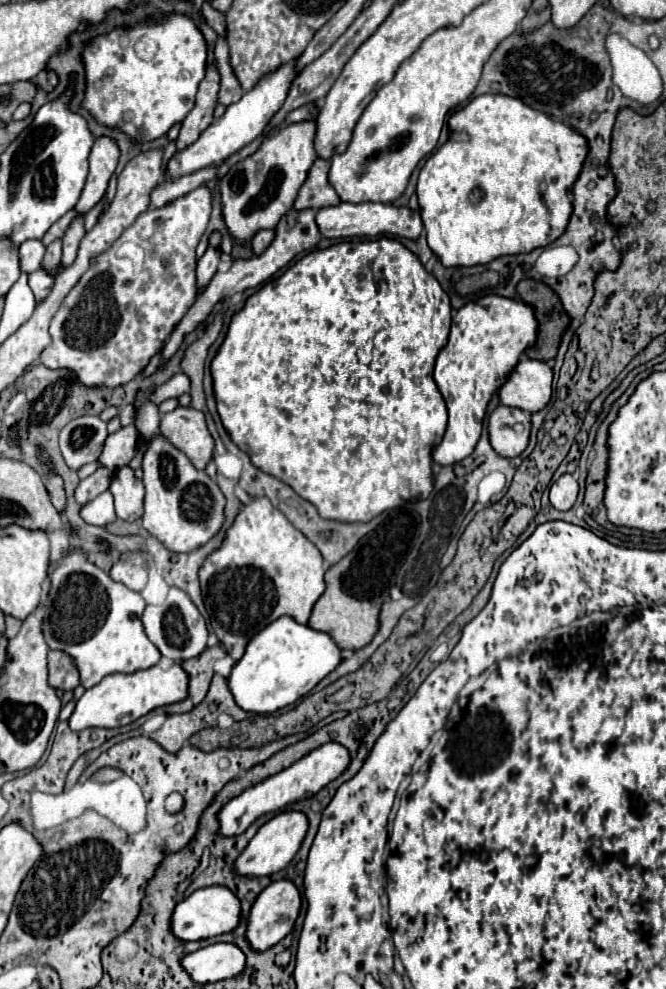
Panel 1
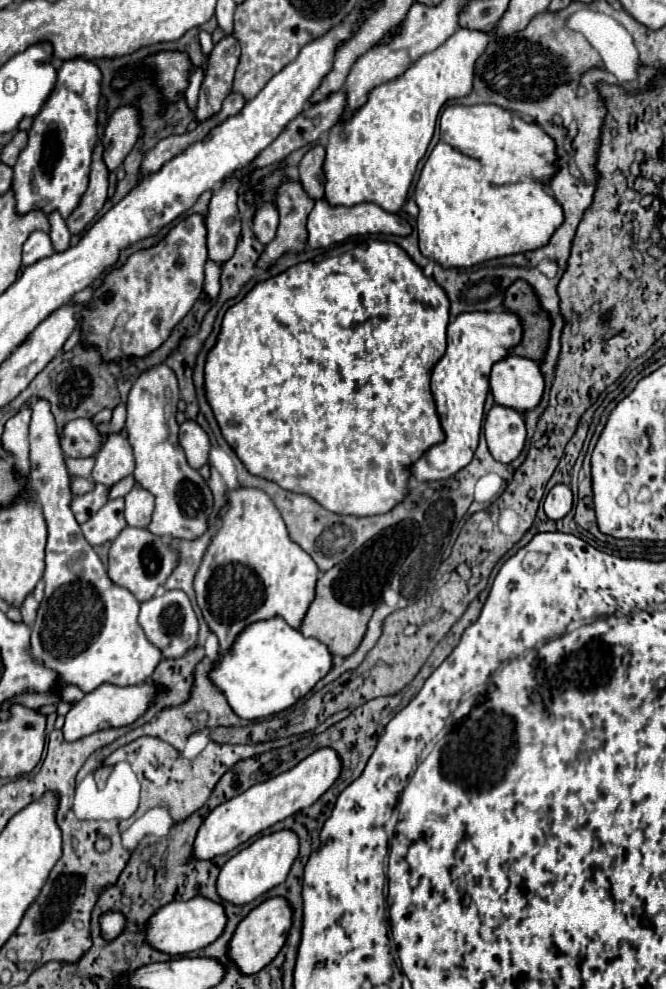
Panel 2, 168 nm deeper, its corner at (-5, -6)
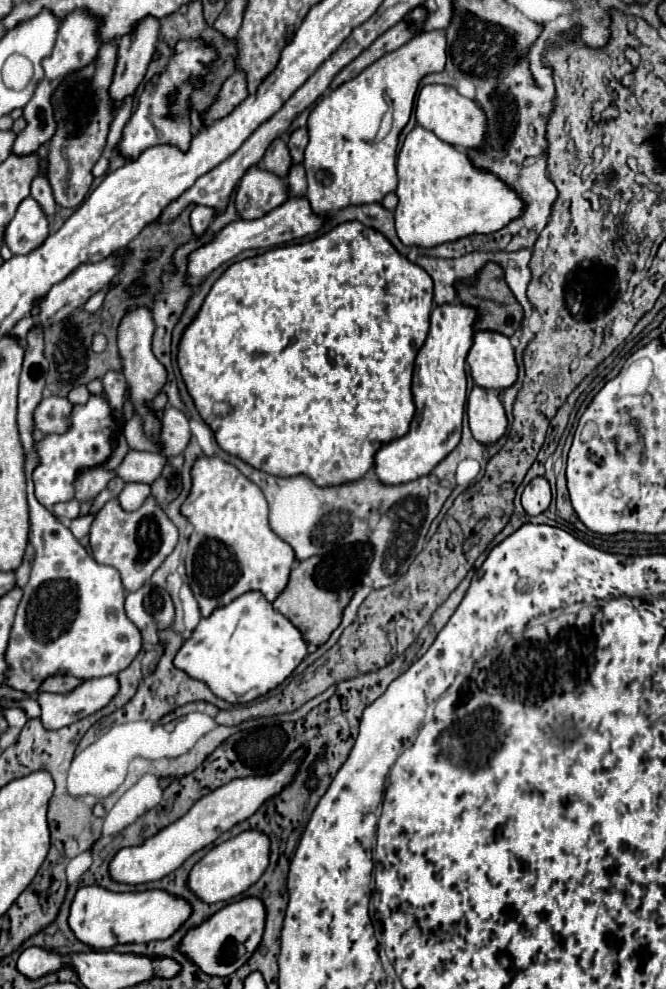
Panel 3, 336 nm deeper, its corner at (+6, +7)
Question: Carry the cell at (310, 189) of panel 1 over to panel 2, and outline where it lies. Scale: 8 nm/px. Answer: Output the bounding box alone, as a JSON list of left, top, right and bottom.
[298,145,324,201]

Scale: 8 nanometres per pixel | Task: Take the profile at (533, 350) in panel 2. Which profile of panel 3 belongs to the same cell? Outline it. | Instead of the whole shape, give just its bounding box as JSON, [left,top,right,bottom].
[457,262,523,336]

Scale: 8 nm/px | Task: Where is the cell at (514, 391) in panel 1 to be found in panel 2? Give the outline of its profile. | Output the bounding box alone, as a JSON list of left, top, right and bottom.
[490,355,544,413]

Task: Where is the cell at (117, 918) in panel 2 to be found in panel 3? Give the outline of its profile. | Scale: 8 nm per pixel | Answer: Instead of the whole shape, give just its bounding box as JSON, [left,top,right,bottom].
[69,886,191,950]

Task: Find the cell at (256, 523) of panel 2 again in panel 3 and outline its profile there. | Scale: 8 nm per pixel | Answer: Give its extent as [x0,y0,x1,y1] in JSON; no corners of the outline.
[181,456,295,616]

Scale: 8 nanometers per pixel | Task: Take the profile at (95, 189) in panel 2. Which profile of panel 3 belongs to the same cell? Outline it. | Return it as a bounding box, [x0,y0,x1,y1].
[47,40,117,208]

